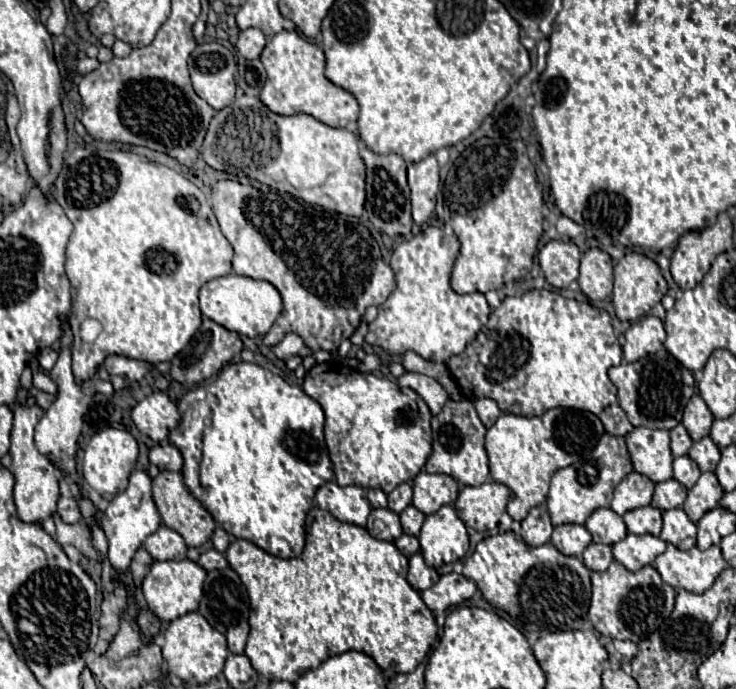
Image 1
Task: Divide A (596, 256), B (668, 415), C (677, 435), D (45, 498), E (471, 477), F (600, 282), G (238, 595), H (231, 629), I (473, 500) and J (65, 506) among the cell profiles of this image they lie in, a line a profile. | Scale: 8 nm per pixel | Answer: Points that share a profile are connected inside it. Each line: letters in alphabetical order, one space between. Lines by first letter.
A F
B
C
D
E
G H
I
J

